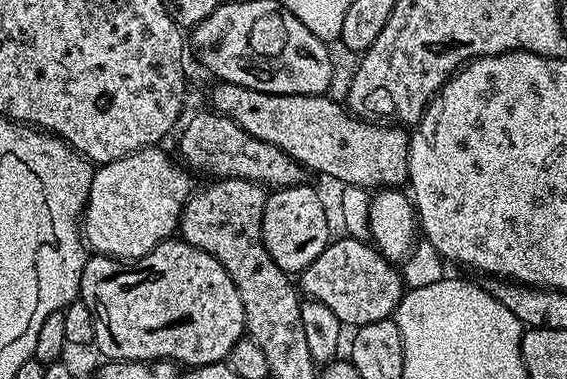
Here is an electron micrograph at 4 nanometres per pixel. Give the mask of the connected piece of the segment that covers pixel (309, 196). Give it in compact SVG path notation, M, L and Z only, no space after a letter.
M306 185L271 189L264 204L262 239L268 248L268 256L272 256L274 263L291 276L301 274L332 241L316 189L313 185Z

